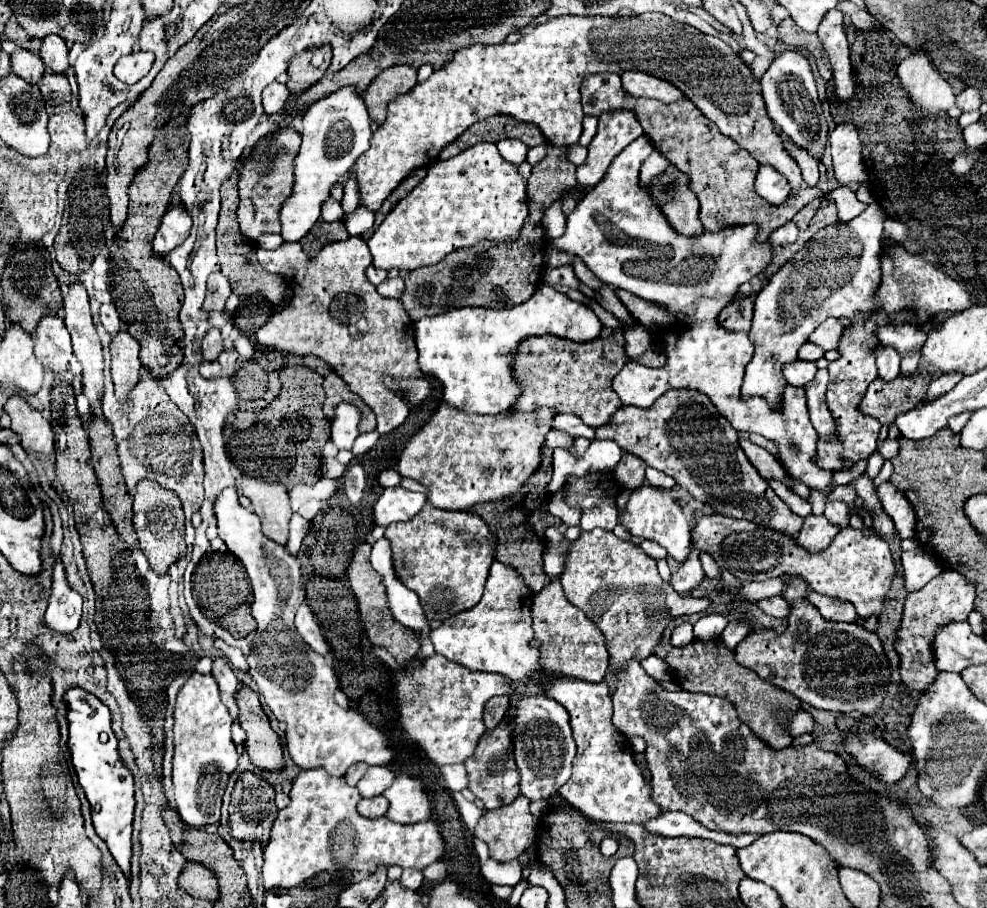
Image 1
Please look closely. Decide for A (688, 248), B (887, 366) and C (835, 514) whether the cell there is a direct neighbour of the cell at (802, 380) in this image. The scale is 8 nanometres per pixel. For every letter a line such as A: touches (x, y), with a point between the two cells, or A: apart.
A: touches (795, 386)
B: apart
C: apart

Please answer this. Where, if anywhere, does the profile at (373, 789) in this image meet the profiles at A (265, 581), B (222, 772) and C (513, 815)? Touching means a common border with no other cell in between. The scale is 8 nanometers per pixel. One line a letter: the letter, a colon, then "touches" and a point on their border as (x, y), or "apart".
A: touches (378, 765)
B: apart
C: apart

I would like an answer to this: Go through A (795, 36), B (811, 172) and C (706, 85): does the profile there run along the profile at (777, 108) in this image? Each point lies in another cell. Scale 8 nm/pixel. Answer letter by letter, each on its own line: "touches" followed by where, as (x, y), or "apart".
A: touches (799, 49)
B: touches (801, 147)
C: touches (767, 111)

